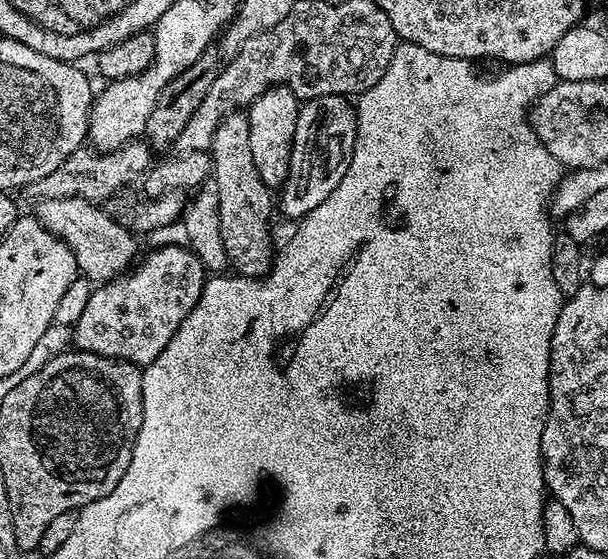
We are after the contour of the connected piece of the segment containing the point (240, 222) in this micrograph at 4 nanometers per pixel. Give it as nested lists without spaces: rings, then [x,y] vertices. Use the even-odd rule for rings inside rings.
[[[235,110],[216,126],[208,149],[213,160],[212,183],[220,194],[220,234],[224,238],[227,257],[246,264],[253,256],[269,261],[276,248],[270,245],[270,215],[276,204],[270,201],[272,189],[262,181],[252,162],[252,146],[248,146],[249,115]]]

